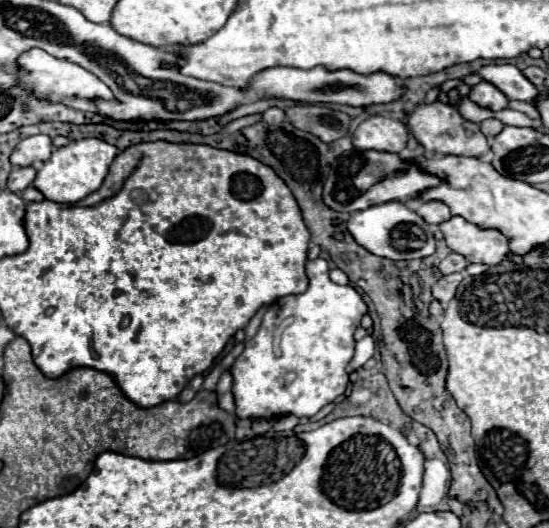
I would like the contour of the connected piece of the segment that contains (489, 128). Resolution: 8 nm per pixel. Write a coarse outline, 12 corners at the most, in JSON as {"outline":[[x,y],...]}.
{"outline":[[487,119],[481,125],[485,137],[501,133],[505,127],[497,119]]}

